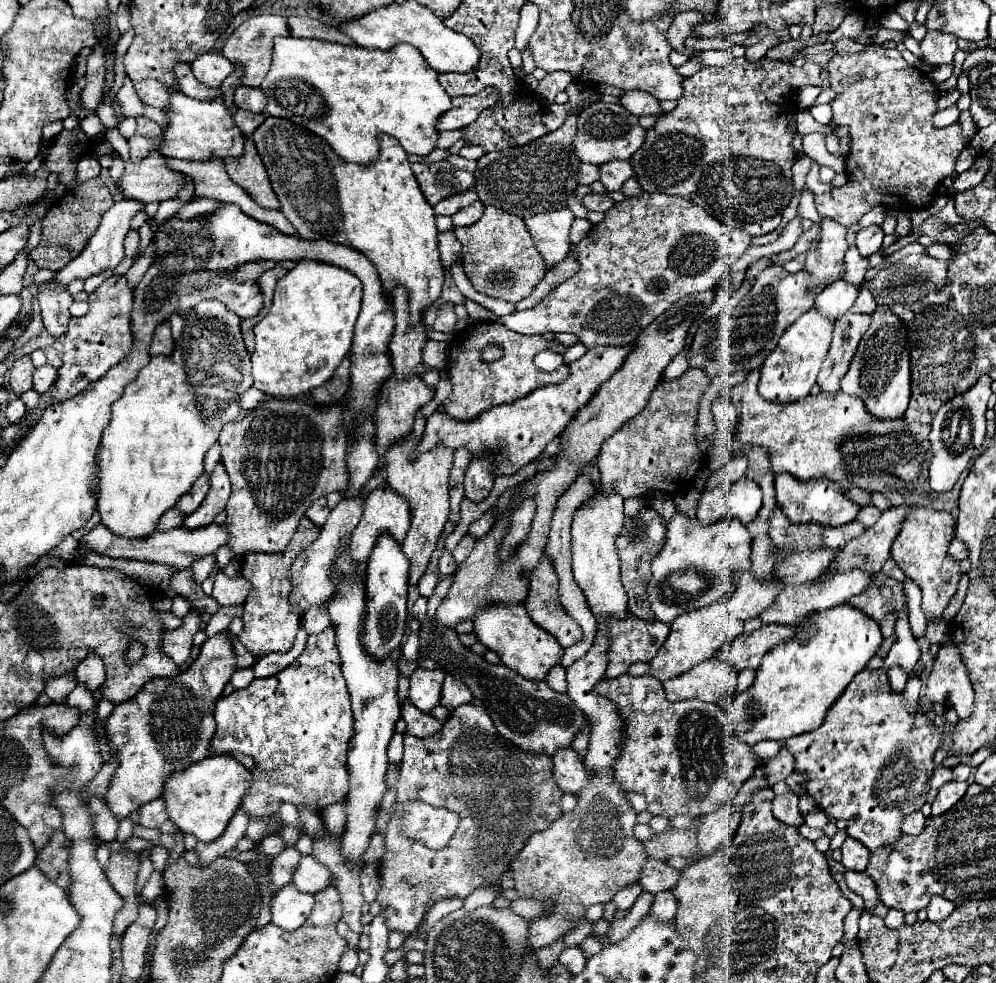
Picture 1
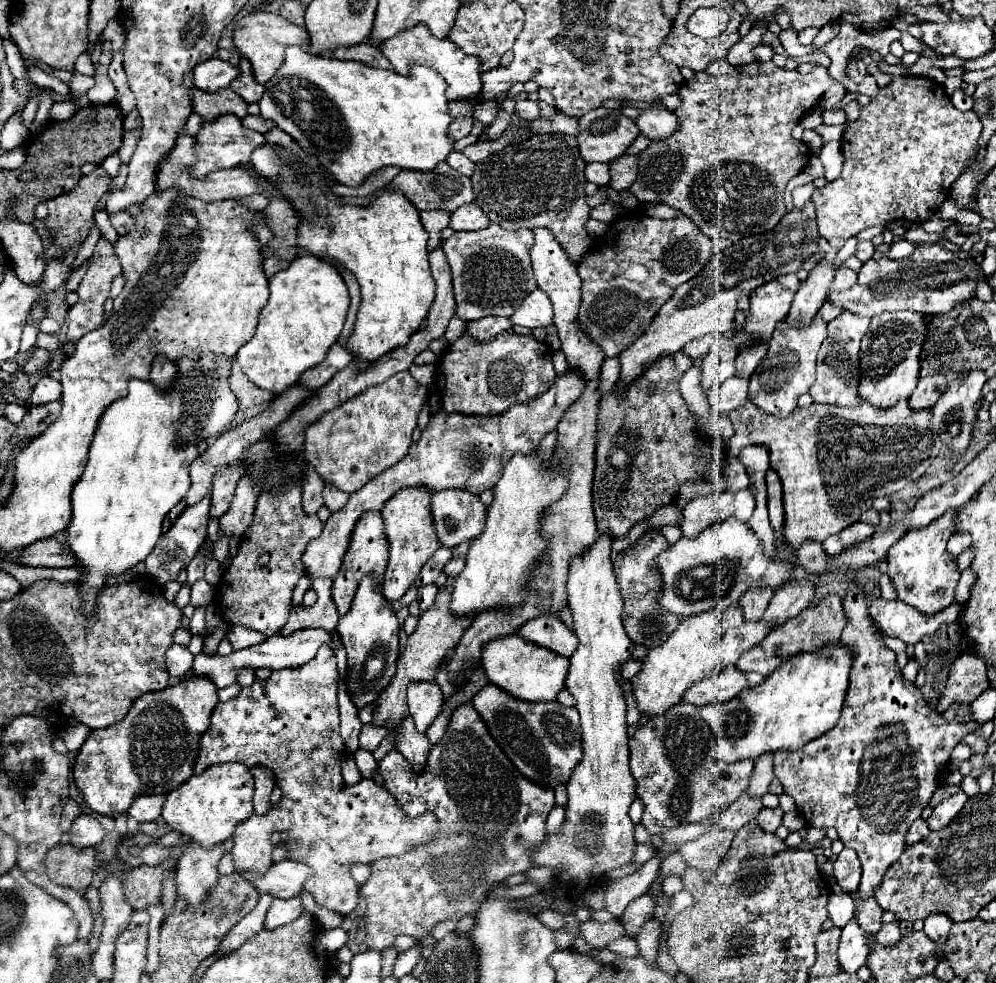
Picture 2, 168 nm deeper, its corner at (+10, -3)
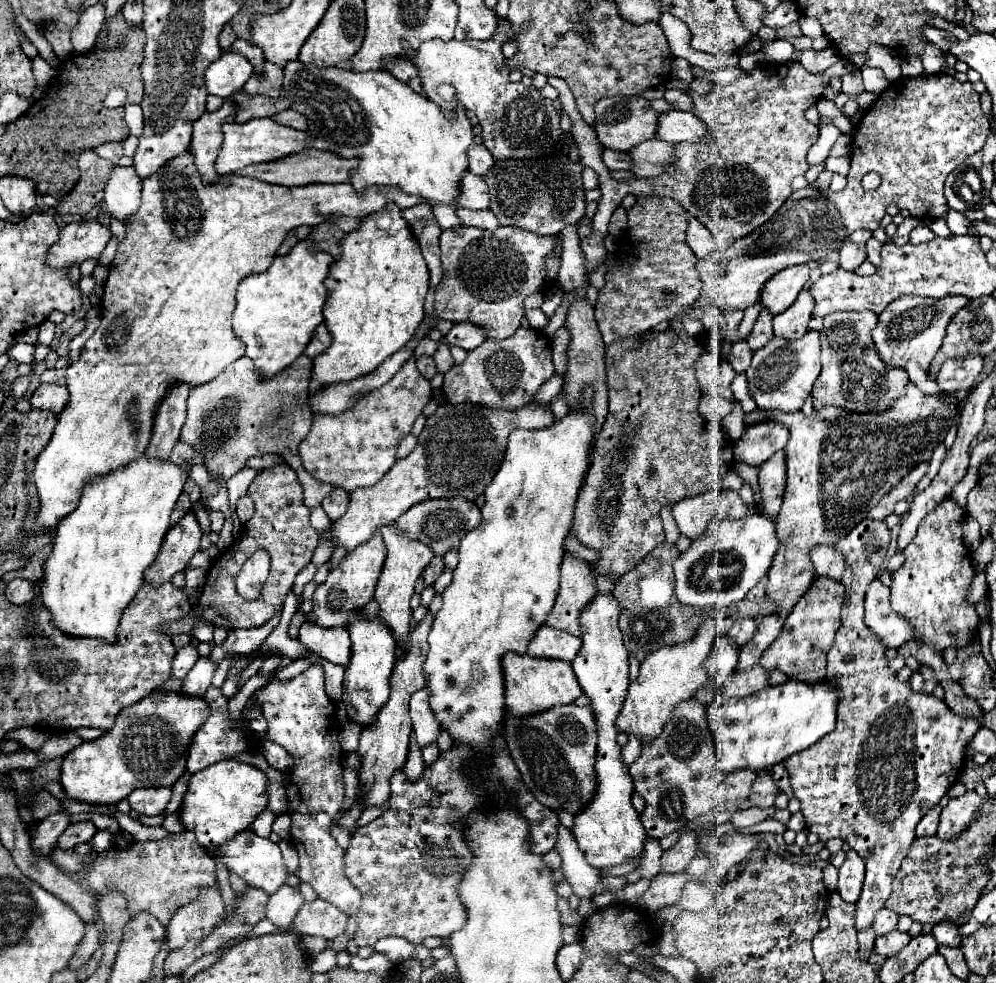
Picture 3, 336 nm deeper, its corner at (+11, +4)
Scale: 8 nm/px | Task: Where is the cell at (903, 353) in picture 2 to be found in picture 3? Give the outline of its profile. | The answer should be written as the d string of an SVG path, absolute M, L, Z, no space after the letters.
M904 296L892 302L878 318L878 326L872 332L876 350L888 366L904 366L908 360L916 360L924 370L928 370L934 354L942 346L946 326L952 316L964 308L970 300L964 296L944 296L944 298L920 298L920 296Z

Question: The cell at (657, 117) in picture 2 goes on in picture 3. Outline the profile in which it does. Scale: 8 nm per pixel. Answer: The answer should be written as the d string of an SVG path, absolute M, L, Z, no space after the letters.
M668 110L660 114L656 138L678 144L678 142L704 142L708 138L708 128L692 112Z

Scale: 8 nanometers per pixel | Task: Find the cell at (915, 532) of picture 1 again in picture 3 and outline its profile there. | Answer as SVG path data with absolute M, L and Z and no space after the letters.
M944 500L932 510L920 524L916 538L904 548L906 562L894 572L892 580L892 610L906 618L912 626L914 640L920 640L938 652L946 648L964 650L974 642L980 618L976 606L968 598L968 590L974 580L974 566L968 548L962 542L962 524L966 520L964 510L954 500Z

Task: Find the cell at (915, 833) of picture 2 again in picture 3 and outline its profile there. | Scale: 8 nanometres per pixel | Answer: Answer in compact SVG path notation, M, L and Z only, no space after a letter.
M940 806L932 808L916 826L916 836L934 836L936 834L936 828L938 828L938 818L940 818Z

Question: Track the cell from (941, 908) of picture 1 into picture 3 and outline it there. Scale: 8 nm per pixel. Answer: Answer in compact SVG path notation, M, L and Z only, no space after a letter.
M940 922L934 926L932 936L936 938L938 944L944 946L960 946L960 936L958 936L958 926L952 922Z

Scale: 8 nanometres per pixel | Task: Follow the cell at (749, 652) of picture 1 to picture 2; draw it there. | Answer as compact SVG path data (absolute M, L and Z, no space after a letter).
M827 595L821 603L817 605L811 605L807 609L803 609L799 613L799 617L793 617L789 619L785 625L779 625L779 627L773 627L771 633L759 643L755 645L753 649L745 651L739 661L737 661L737 669L741 669L743 673L747 671L757 671L757 673L763 673L763 675L769 675L771 671L775 671L789 655L795 655L799 651L815 651L819 649L821 645L837 645L839 643L839 637L843 633L847 625L847 617L843 613L843 605L841 605L841 599L837 595Z

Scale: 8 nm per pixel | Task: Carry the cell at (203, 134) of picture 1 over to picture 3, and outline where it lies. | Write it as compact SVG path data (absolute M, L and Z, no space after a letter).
M258 118L258 120L250 120L246 124L230 122L230 124L224 124L222 130L224 130L224 144L222 144L222 150L216 160L218 174L232 174L250 164L274 162L278 158L284 158L284 156L290 156L290 154L296 154L296 152L302 152L308 148L306 132L282 126L282 124L274 122L272 118Z

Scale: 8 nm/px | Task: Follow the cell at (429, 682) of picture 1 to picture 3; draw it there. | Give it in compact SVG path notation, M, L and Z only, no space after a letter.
M426 688L412 694L412 698L410 698L410 718L412 718L412 726L414 726L418 746L424 748L428 744L434 744L438 734L440 734L440 726L434 718L434 712L430 710Z

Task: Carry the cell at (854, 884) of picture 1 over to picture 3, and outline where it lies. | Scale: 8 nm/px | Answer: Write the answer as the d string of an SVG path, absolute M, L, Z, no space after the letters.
M882 908L882 910L874 916L872 928L874 928L874 932L876 932L878 936L884 936L884 934L896 930L898 918L900 918L900 916L898 916L896 912L892 912L892 910L888 910L888 908Z

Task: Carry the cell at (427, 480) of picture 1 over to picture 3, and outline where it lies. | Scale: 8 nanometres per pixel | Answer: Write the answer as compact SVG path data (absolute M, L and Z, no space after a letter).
M392 524L382 526L380 532L382 532L384 542L386 542L388 558L384 562L384 570L380 574L380 580L378 580L378 586L376 586L376 592L374 592L374 600L380 606L380 612L378 612L380 620L392 630L394 640L400 646L404 646L404 644L408 644L408 634L410 634L410 614L412 614L410 598L414 594L414 584L420 578L420 574L424 572L424 568L430 564L434 554L422 542L414 542L414 540L408 540L406 536L402 536L402 534L396 534Z

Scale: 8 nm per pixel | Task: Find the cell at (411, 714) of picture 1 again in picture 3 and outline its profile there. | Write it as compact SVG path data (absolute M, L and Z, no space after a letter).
M410 739L410 752L408 752L408 760L404 766L404 774L410 778L410 782L416 782L416 778L422 774L424 770L424 762L422 762L422 750L418 746L416 740Z

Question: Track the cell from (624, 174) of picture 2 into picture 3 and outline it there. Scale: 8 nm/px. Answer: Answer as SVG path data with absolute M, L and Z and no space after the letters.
M658 138L642 142L630 152L634 160L630 172L636 174L636 178L656 178L664 172L664 168L672 164L672 154L674 154L674 144L670 142Z

